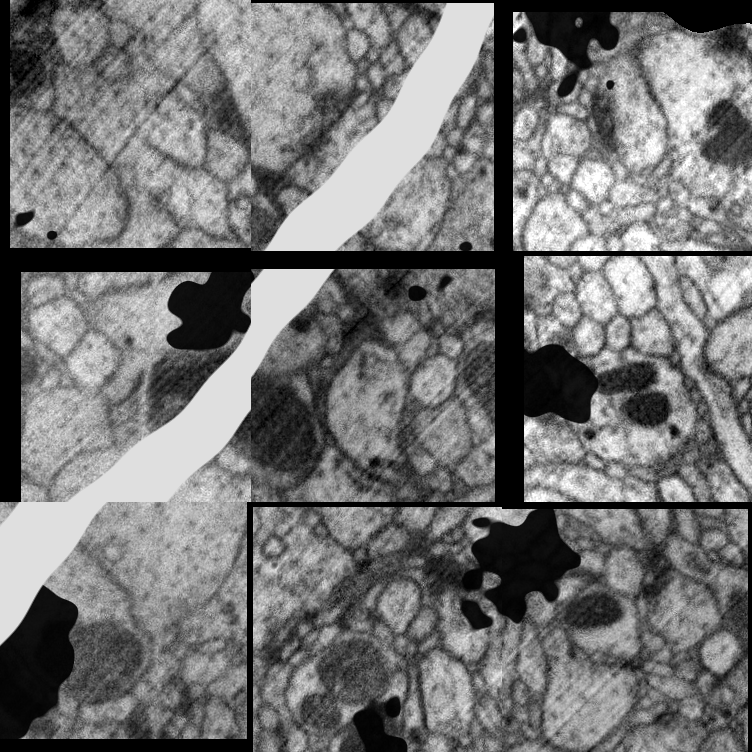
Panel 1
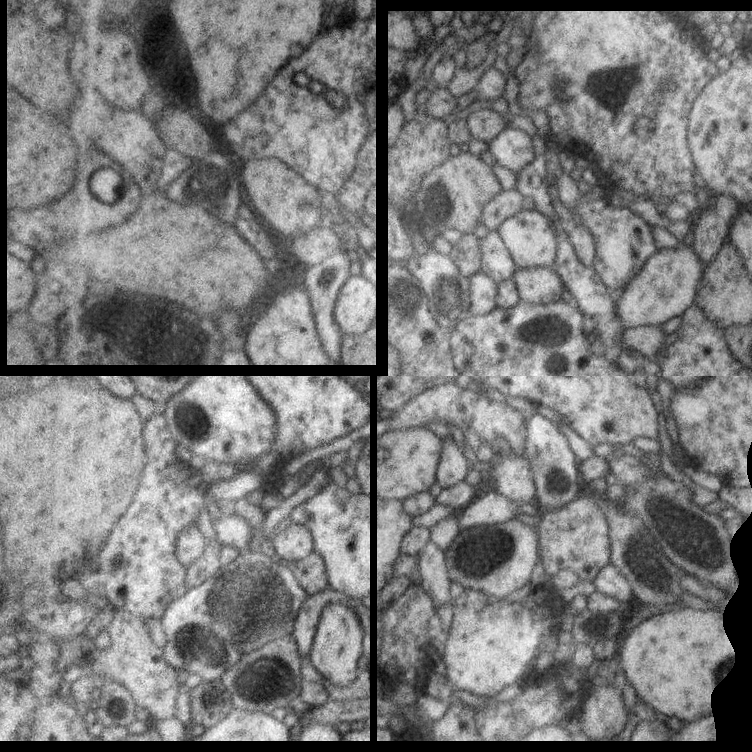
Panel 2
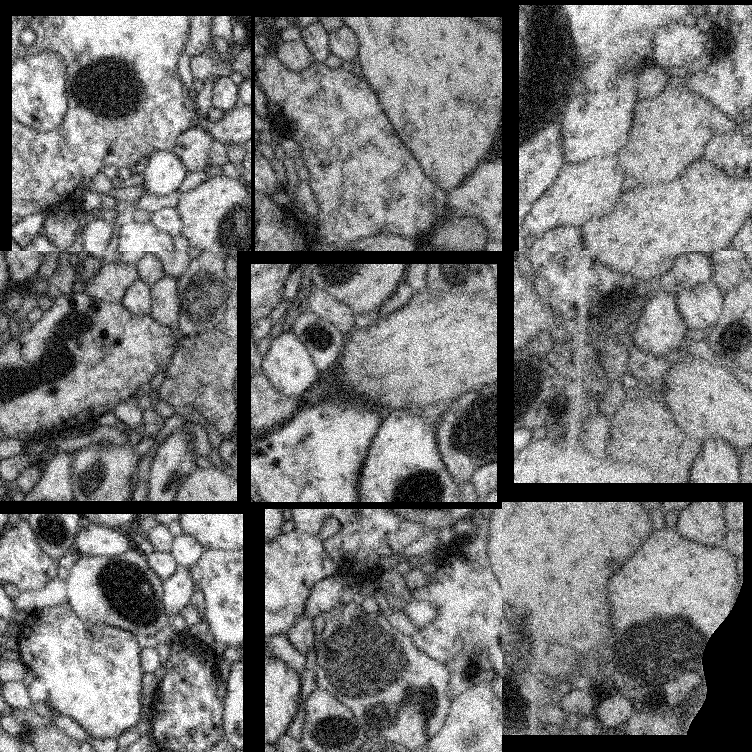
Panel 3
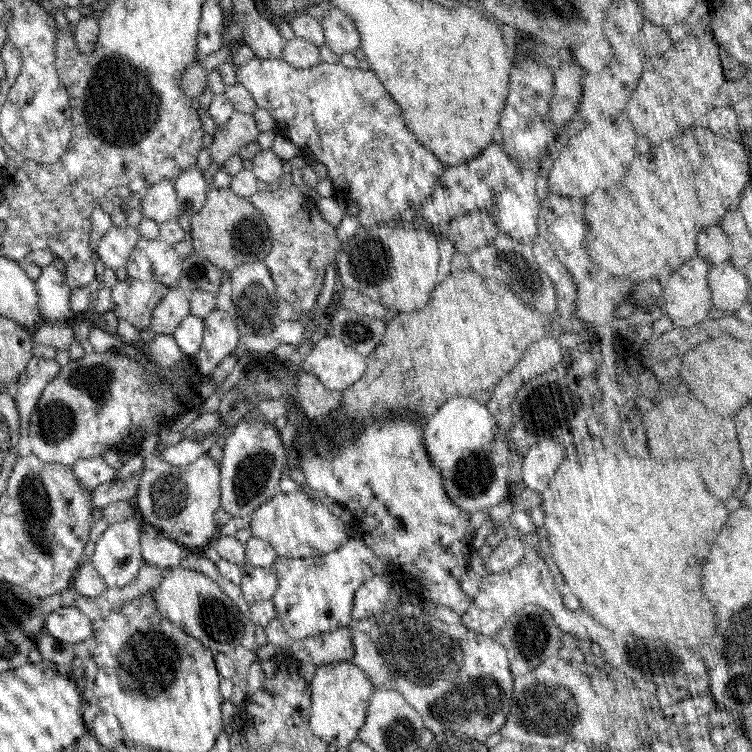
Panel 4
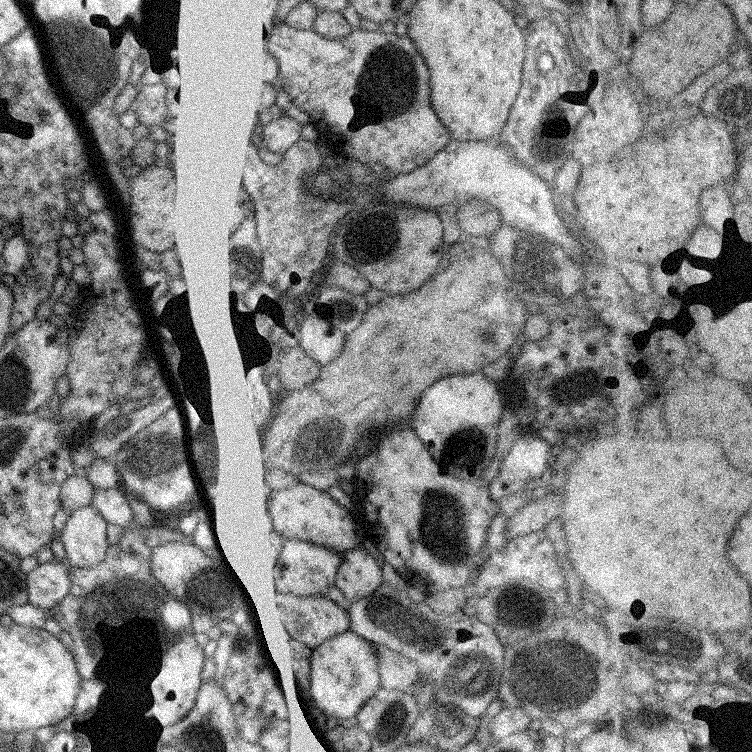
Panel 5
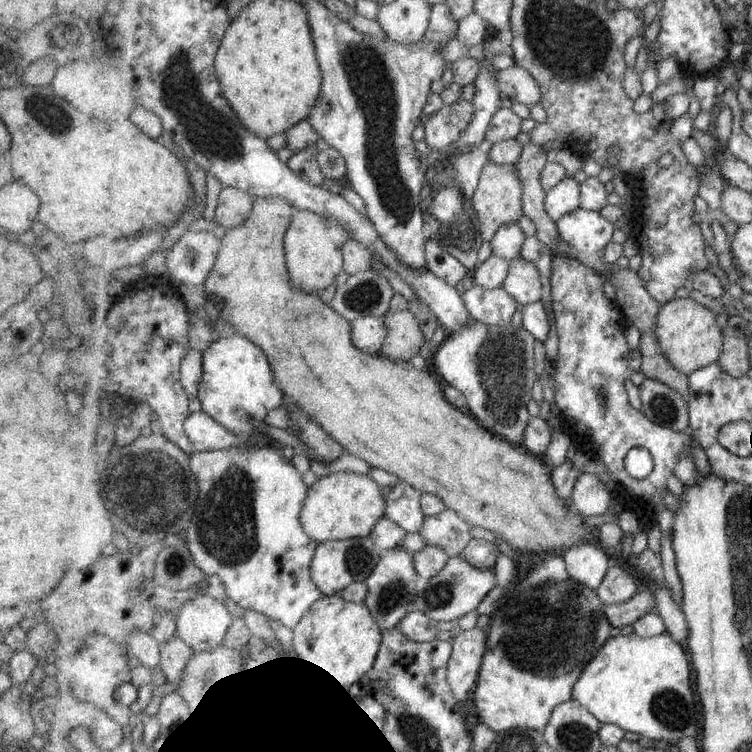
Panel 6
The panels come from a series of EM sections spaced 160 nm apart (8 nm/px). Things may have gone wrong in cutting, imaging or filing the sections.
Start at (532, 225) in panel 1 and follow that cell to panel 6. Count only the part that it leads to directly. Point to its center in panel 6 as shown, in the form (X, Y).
(499, 200)

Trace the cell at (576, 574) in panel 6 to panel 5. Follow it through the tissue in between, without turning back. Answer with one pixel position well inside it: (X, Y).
(84, 540)

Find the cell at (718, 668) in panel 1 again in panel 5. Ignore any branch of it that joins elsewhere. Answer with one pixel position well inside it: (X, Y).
(47, 583)

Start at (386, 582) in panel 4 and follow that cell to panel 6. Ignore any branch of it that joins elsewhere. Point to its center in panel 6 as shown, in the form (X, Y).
(339, 563)

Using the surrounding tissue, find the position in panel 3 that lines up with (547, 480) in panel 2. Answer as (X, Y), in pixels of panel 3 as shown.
(58, 494)

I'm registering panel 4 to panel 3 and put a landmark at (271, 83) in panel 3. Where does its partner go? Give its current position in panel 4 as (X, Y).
(275, 80)

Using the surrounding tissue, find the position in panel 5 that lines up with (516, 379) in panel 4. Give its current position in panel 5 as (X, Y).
(516, 353)

